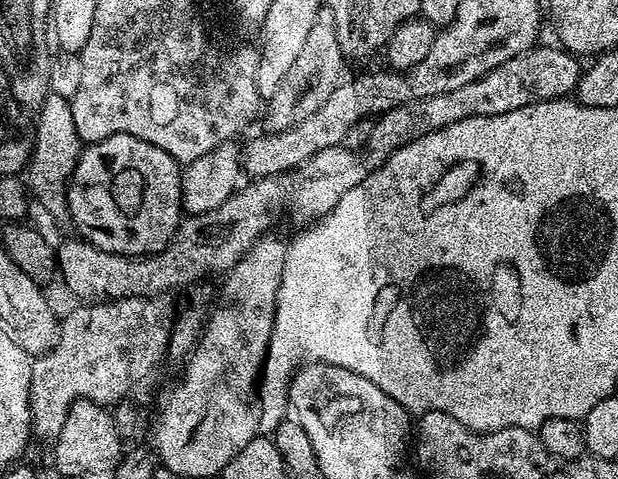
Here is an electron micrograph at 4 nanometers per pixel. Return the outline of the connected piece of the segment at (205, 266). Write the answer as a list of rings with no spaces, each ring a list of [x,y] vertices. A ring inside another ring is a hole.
[[[536,44],[530,50],[513,56],[513,60],[505,60],[505,64],[493,68],[485,77],[473,80],[473,84],[464,84],[454,92],[441,92],[437,96],[425,96],[425,100],[400,102],[384,109],[387,111],[374,119],[369,140],[359,151],[350,151],[342,144],[325,148],[294,170],[248,181],[248,186],[236,189],[231,198],[221,204],[221,208],[208,214],[184,217],[171,241],[158,254],[143,257],[110,254],[92,242],[82,240],[59,244],[58,277],[63,277],[68,292],[79,298],[75,300],[110,300],[154,299],[156,296],[167,296],[170,290],[179,290],[206,274],[226,275],[270,231],[267,229],[278,218],[288,214],[299,228],[318,222],[337,208],[337,200],[341,200],[349,188],[357,188],[363,178],[369,177],[393,151],[405,144],[473,116],[497,116],[534,102],[566,99],[579,83],[580,59],[558,45],[543,45]]]

